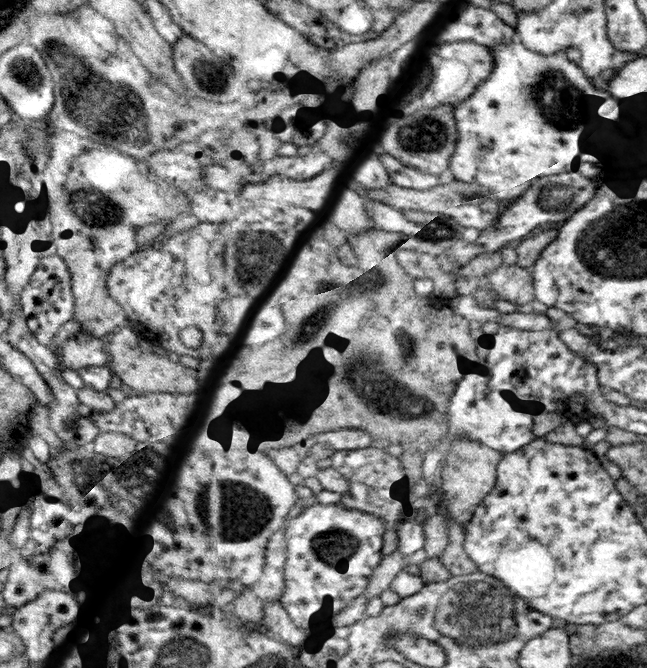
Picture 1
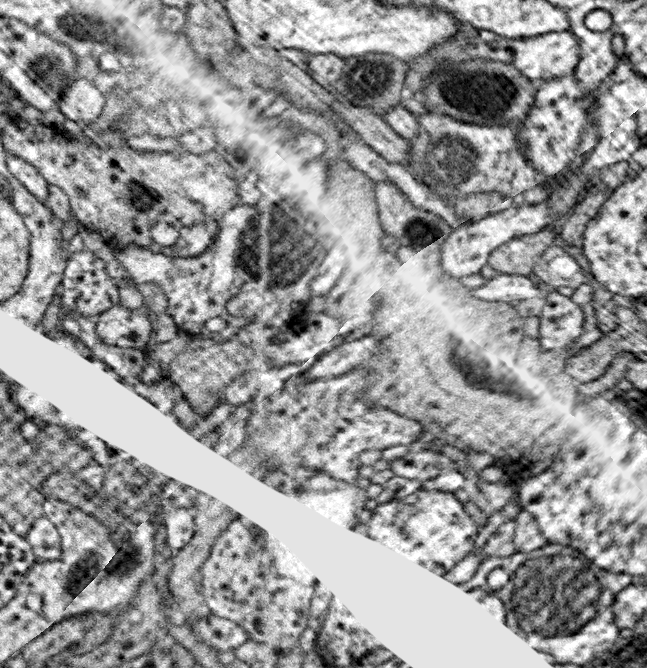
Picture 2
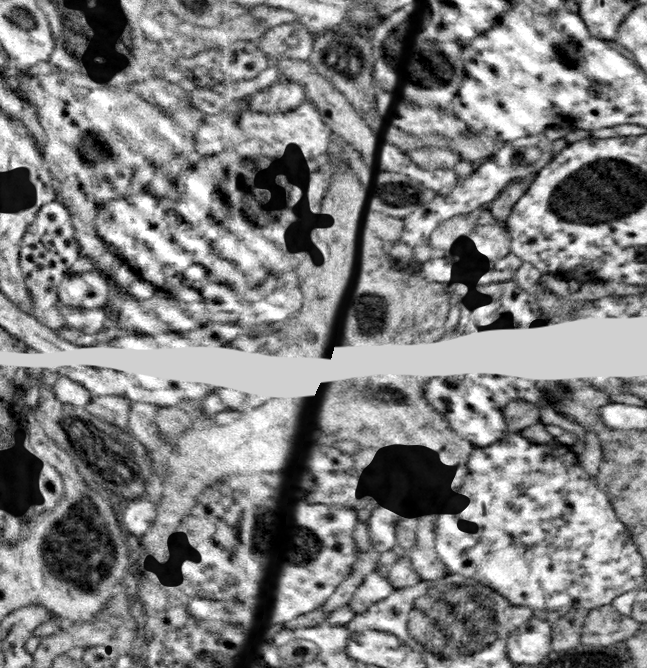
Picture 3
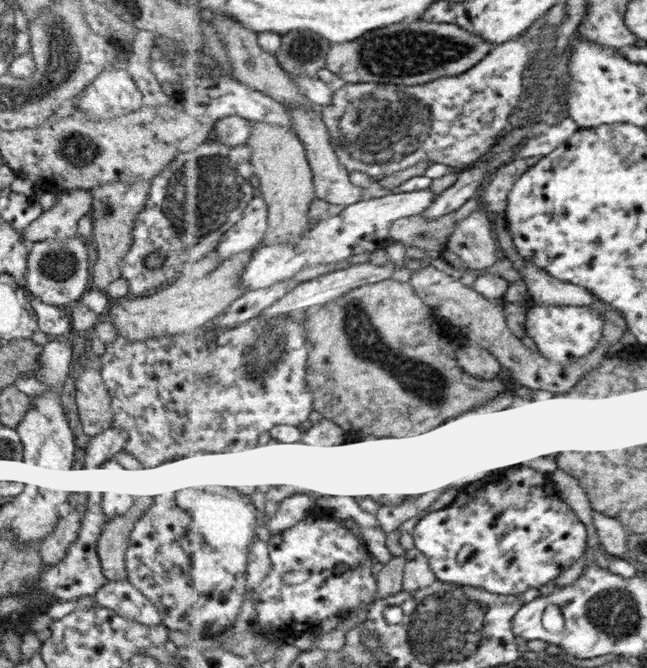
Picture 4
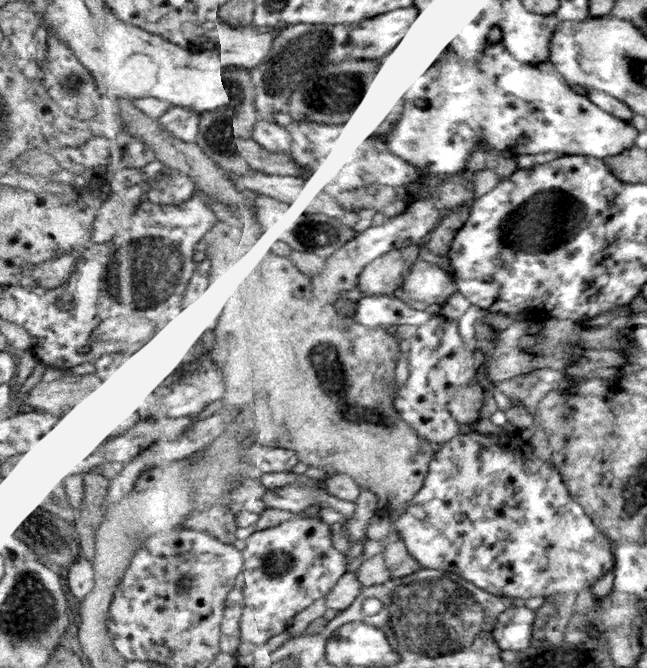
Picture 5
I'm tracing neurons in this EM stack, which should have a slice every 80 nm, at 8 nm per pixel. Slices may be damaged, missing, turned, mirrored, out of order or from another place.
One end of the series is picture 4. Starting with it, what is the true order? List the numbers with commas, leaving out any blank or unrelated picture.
4, 2, 5, 3, 1

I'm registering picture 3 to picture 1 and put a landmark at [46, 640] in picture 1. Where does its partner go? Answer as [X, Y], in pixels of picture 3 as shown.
[20, 645]

